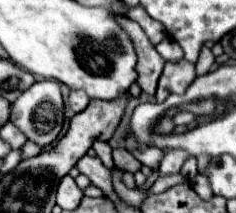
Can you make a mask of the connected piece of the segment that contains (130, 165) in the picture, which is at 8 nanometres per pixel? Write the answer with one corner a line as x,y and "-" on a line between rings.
114,149
114,163
118,169
124,169
124,171
130,171
130,173
136,173
142,165
132,157
132,153
128,153
126,149

